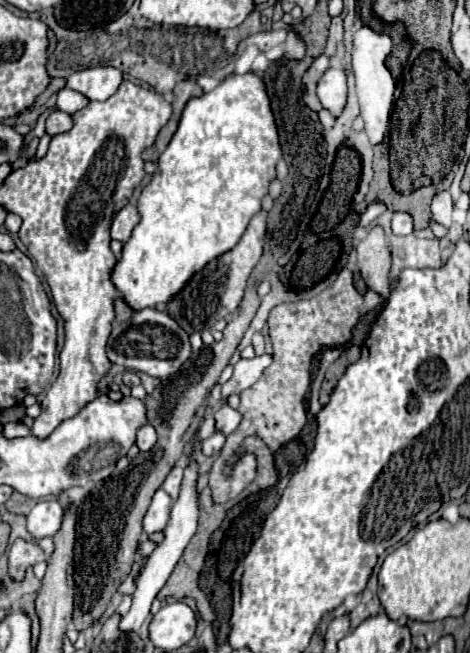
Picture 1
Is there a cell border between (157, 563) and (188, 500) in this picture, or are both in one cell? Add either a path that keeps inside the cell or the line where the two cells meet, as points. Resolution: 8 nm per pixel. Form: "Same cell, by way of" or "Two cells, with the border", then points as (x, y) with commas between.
Same cell, by way of (185, 533)

